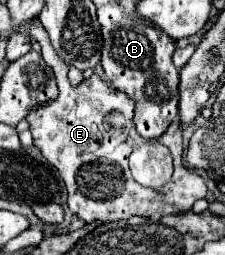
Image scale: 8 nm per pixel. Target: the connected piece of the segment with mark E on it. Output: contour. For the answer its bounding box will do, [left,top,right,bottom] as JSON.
[27,17,207,223]

